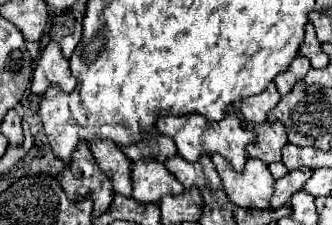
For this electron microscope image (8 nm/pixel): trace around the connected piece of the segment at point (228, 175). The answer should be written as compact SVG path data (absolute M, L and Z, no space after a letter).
M211 154L211 160L223 180L223 190L235 206L243 208L269 208L269 200L273 196L275 178L271 176L267 164L261 160L249 158L243 172L235 172L227 160L219 154Z

